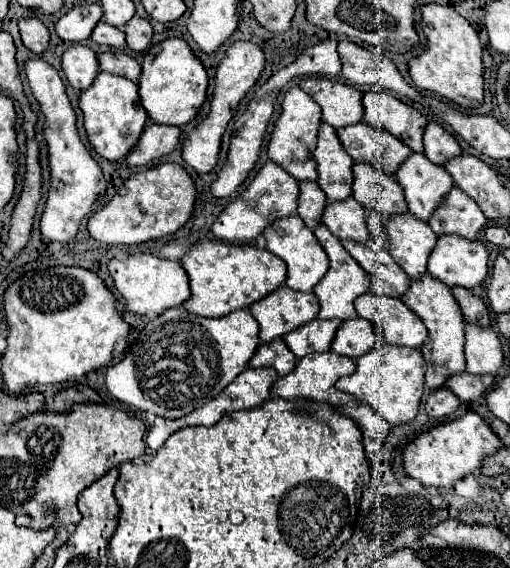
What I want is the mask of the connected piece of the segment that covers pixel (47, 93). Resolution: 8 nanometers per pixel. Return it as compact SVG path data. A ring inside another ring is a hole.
M30 58L26 62L26 78L32 88L34 98L40 102L40 108L46 116L44 136L50 152L50 192L44 214L40 218L40 232L56 242L70 242L78 236L82 220L94 210L100 194L106 194L108 182L102 174L102 168L92 158L84 142L80 140L76 128L76 112L66 96L66 86L60 74L42 58Z

